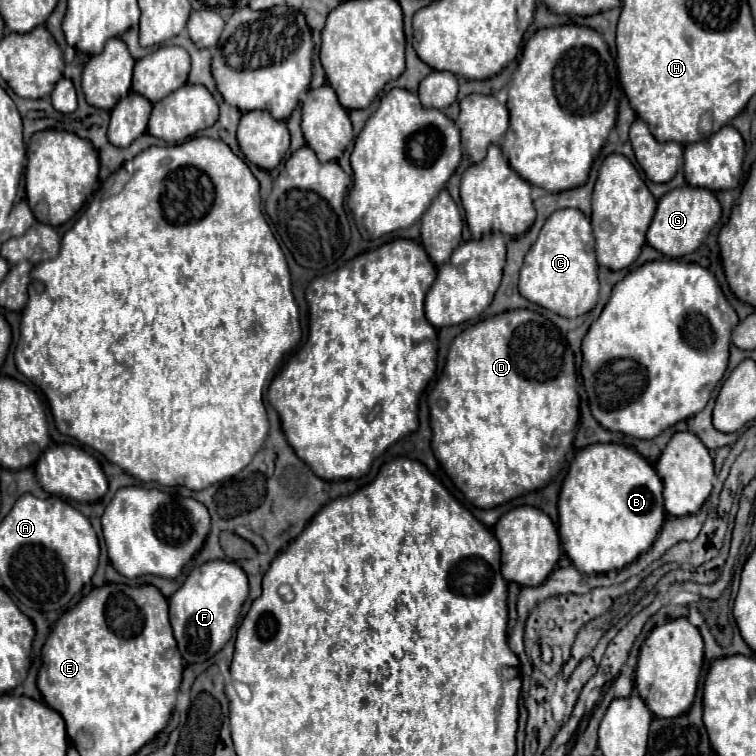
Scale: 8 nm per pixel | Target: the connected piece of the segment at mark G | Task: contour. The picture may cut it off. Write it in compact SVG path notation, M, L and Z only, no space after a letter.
M677 187L659 199L657 211L647 231L647 243L667 257L683 257L693 253L709 235L713 225L721 217L721 205L709 189L699 187Z

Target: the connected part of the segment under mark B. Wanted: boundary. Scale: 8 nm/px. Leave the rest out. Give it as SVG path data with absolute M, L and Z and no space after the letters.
M593 443L581 449L569 465L559 493L561 547L581 573L619 571L645 553L663 521L661 479L633 449L615 443Z

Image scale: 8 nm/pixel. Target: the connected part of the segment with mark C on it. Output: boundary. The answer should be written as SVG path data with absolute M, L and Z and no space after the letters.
M561 209L549 215L539 239L525 255L519 279L519 293L561 317L589 313L599 299L599 279L595 261L595 237L589 219L579 209Z

